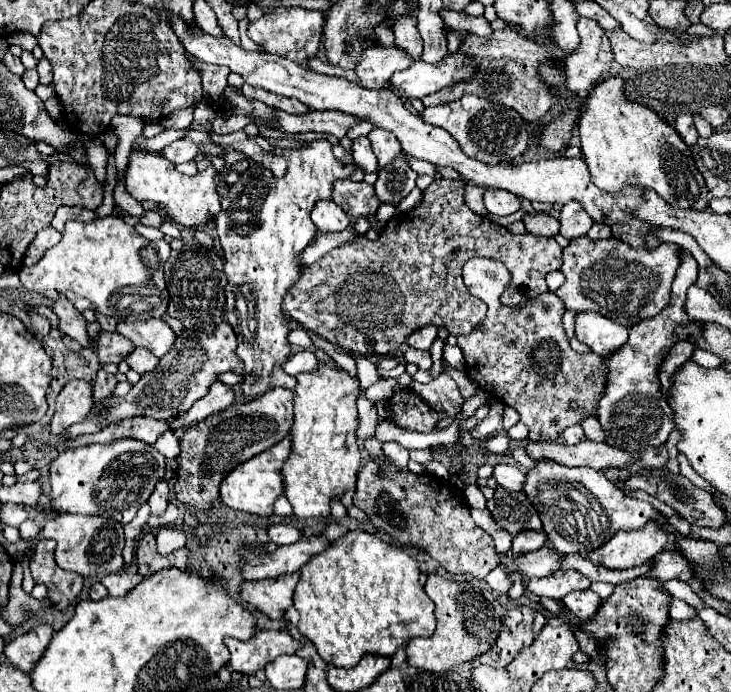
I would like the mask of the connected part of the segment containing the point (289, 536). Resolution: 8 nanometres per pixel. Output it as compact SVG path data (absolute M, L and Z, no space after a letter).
M279 523L279 525L271 525L267 529L269 533L269 541L273 543L295 543L303 537L303 529L297 525L287 525L287 523Z

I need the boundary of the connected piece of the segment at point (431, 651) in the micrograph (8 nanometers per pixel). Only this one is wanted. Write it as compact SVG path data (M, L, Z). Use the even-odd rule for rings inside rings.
M435 573L425 583L427 597L435 603L437 629L429 639L409 639L405 645L407 663L425 671L449 671L457 665L469 663L489 651L501 629L501 617L481 591L473 589L467 581L447 581Z

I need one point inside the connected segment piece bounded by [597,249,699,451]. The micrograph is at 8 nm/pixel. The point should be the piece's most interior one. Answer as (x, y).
(633, 411)

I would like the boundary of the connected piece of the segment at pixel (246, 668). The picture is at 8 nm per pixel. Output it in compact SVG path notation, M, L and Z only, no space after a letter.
M257 631L247 641L225 637L225 645L231 653L229 667L243 675L263 669L279 655L293 655L301 649L299 641L295 641L287 631Z

